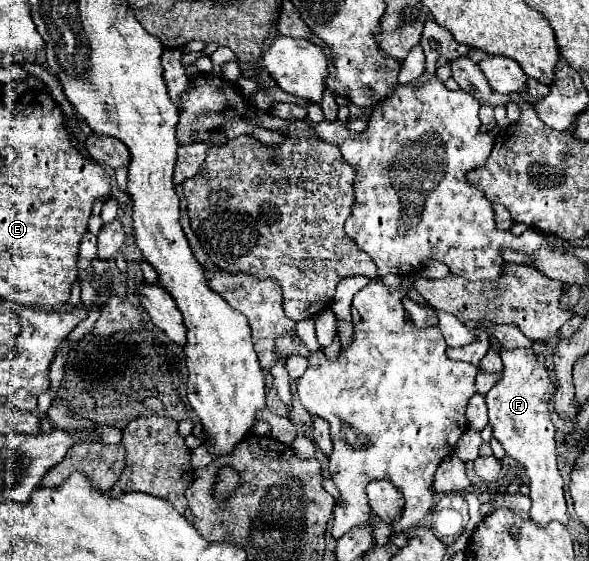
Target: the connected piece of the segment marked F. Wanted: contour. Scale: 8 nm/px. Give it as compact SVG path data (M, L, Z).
M501 346L499 356L503 360L503 376L485 396L493 436L501 442L511 458L523 464L525 474L529 476L529 496L533 500L529 512L531 520L539 526L547 526L553 520L567 524L567 500L563 494L563 478L557 468L555 452L555 426L549 416L549 402L555 396L555 384L533 348L507 350Z

